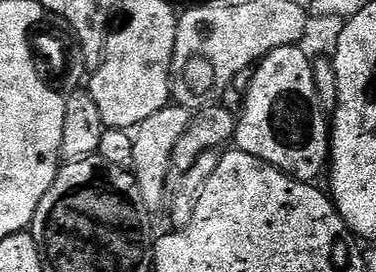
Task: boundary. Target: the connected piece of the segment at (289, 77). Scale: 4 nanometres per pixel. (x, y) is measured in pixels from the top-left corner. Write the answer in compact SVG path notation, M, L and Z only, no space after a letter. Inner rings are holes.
M302 46L273 49L254 68L255 76L247 87L247 100L243 103L243 112L238 112L235 124L234 146L249 153L277 170L292 175L303 183L315 183L318 175L328 170L331 137L329 134L329 115L319 104L317 85L313 85L312 56L303 52Z

